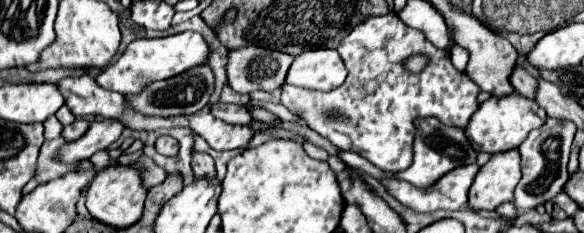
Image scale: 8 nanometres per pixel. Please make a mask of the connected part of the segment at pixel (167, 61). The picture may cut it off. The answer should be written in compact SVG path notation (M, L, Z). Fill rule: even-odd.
M181 32L175 36L153 38L153 40L139 38L127 46L127 50L121 54L121 58L115 64L107 66L103 70L103 74L97 76L97 82L105 90L113 90L113 92L121 92L121 94L137 94L155 80L165 80L165 78L177 76L197 64L207 62L207 54L209 54L209 48L207 48L203 36L197 32Z

